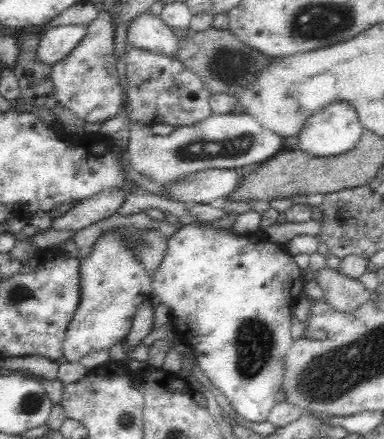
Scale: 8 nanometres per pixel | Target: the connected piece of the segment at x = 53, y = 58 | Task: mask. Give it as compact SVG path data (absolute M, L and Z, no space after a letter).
M68 24L53 27L43 33L37 56L41 61L55 65L58 61L63 61L85 37L87 26L81 24Z

